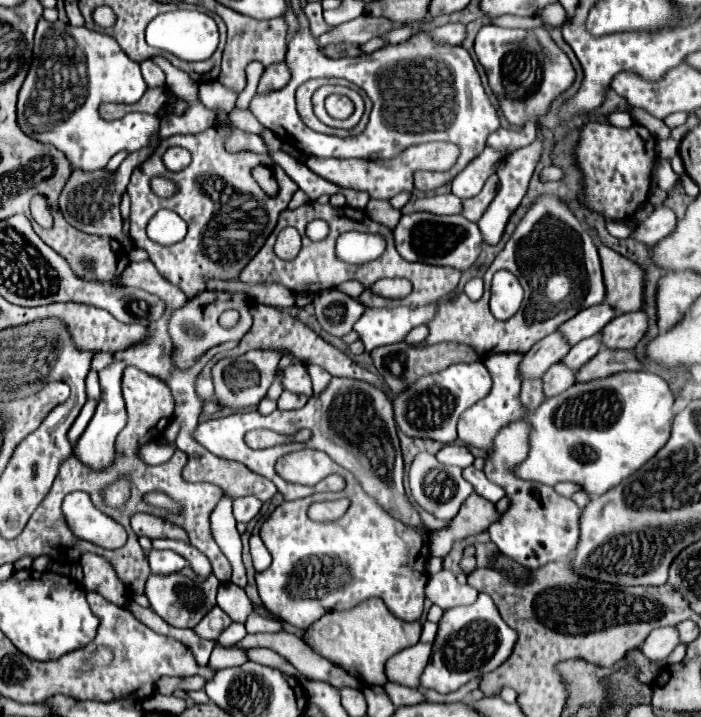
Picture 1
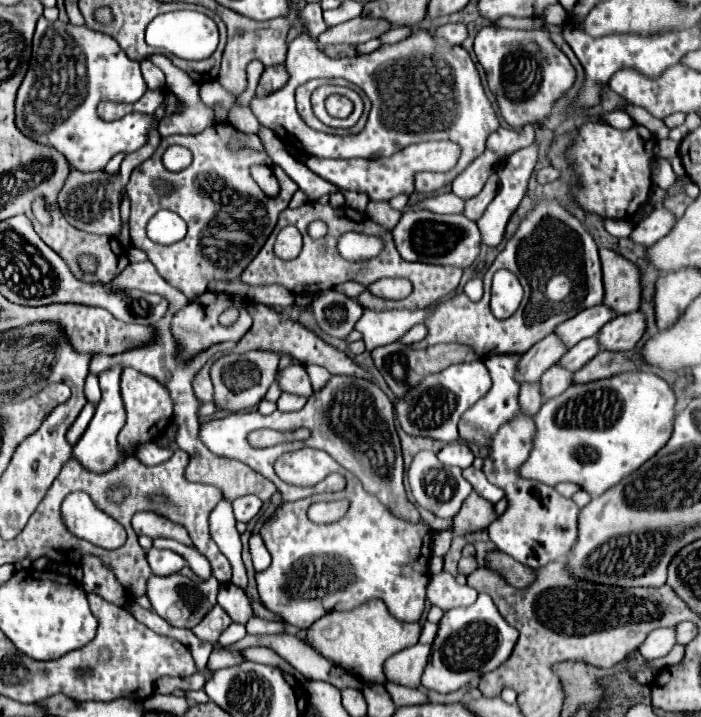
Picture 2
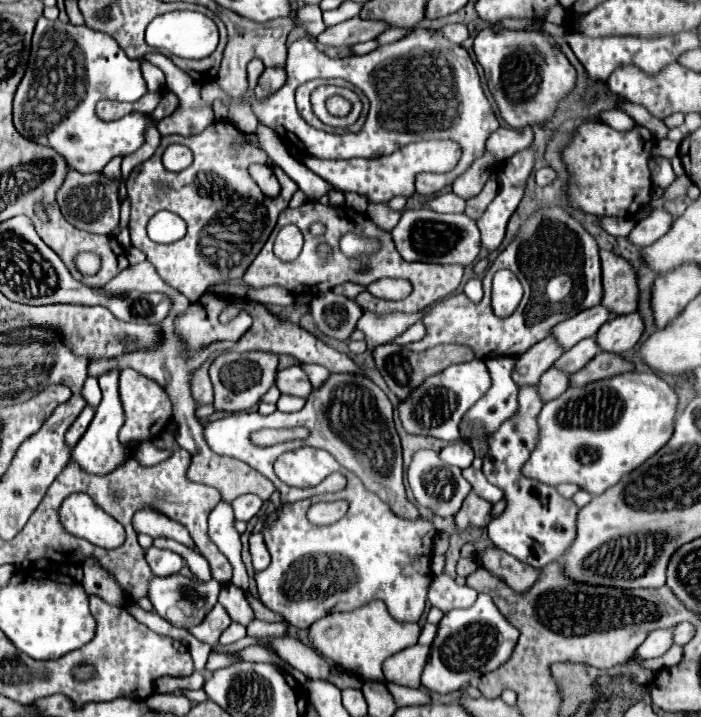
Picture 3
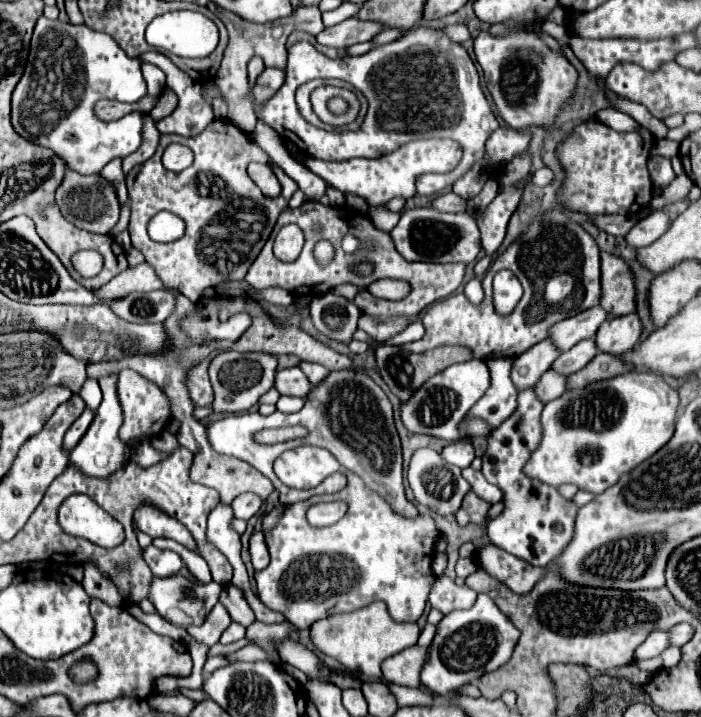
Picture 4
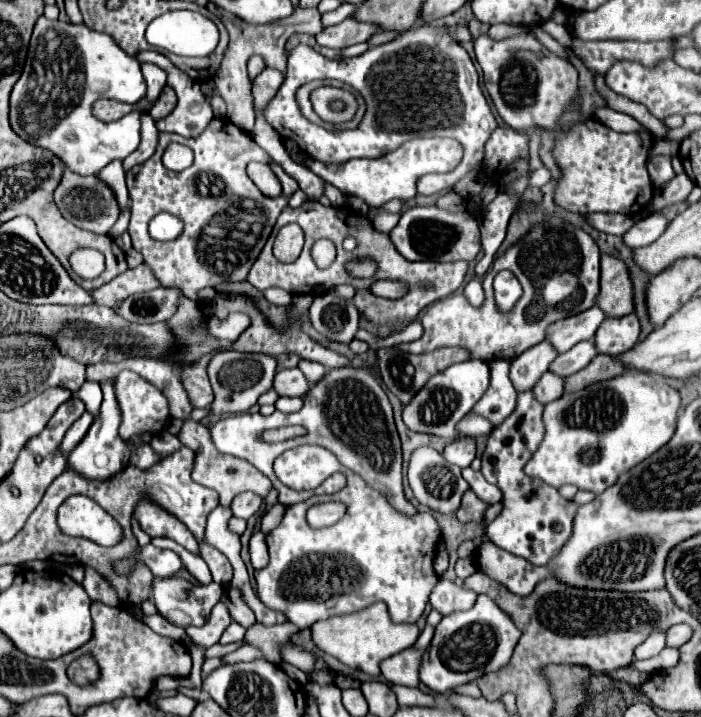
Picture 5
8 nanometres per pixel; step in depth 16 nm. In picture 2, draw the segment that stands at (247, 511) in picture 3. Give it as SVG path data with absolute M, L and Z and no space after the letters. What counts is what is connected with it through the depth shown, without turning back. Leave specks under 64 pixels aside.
M248 494L248 496L236 498L236 500L232 502L232 506L234 506L234 516L236 516L238 522L250 522L250 520L258 514L262 502L260 502L260 498Z

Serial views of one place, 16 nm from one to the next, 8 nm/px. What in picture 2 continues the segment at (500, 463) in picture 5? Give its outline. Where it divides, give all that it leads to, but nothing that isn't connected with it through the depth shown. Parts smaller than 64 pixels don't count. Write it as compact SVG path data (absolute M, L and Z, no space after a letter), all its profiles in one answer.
M540 380L536 382L524 382L520 388L520 404L524 410L524 416L508 422L500 428L500 432L492 440L492 450L484 458L484 474L486 478L500 486L506 492L508 508L506 512L488 526L490 540L496 544L500 552L506 552L520 564L536 570L542 568L548 562L564 560L568 552L572 552L572 544L576 544L578 536L578 516L580 508L570 500L560 496L552 486L544 486L542 482L524 480L516 474L518 464L522 464L528 458L528 452L532 448L532 434L534 426L530 420L530 414L534 414L540 404L544 402L540 392Z

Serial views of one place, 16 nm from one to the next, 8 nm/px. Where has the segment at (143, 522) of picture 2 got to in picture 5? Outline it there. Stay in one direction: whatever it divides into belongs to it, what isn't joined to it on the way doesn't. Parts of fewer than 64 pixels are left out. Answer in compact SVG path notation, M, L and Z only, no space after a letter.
M140 502L134 512L134 518L138 520L140 528L148 536L152 536L152 538L164 536L164 538L176 540L190 552L198 554L196 540L192 536L192 532L188 532L188 528L184 528L184 524L180 524L180 520L176 520L174 516L168 516L168 512L164 512L160 506L156 506L152 502Z

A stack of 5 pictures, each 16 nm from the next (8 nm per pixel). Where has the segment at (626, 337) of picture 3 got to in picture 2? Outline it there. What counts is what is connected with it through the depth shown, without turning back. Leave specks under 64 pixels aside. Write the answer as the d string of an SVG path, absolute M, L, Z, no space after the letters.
M642 312L620 314L600 330L600 344L606 350L634 350L646 332L646 316Z

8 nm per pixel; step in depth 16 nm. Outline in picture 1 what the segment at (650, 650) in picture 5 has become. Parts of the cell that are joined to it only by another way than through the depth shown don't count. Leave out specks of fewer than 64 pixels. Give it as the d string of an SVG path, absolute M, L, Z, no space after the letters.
M668 626L668 628L652 630L640 648L644 656L648 656L650 660L666 660L678 644L680 644L678 628Z

